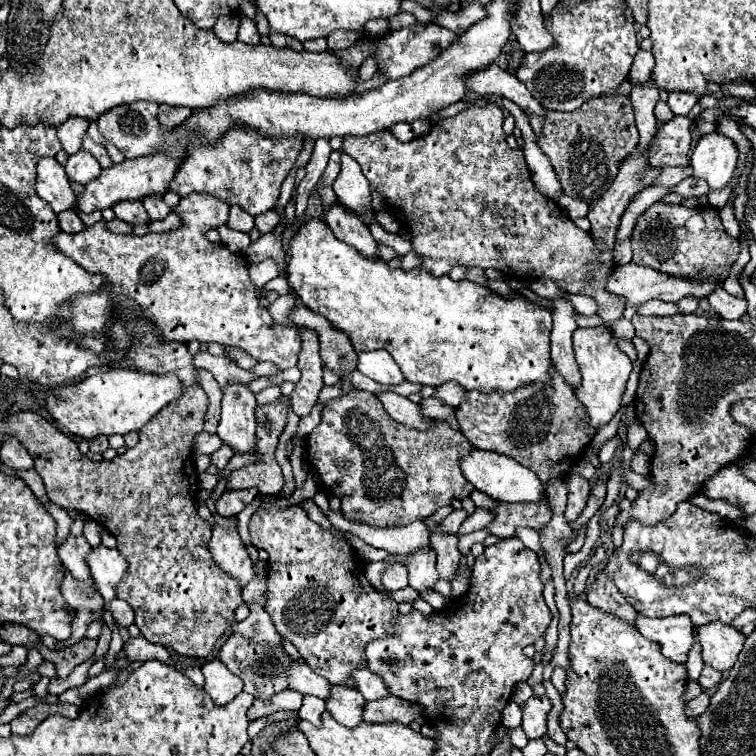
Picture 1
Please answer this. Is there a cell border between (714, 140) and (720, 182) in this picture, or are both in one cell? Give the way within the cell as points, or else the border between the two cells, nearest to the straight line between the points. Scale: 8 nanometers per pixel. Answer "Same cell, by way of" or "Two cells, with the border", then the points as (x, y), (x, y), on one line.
Same cell, by way of (719, 163)

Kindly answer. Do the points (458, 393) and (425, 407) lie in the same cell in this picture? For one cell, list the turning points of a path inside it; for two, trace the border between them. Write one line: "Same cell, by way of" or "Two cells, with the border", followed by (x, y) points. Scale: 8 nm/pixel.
Two cells, with the border (434, 396), (436, 397), (436, 399), (440, 399), (440, 401), (443, 401), (444, 403), (446, 403), (446, 405), (449, 405), (454, 409)

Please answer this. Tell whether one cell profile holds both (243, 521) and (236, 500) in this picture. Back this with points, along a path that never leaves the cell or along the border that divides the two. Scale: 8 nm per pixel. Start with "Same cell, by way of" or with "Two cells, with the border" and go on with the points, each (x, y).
Two cells, with the border (237, 517), (237, 515), (246, 506), (250, 505), (251, 502), (259, 494)

